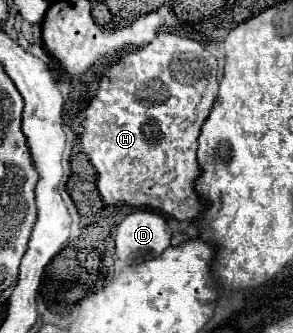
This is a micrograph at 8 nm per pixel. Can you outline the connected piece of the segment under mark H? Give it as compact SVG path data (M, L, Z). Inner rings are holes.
M161 32L153 42L120 58L107 70L95 98L85 106L85 110L79 112L79 108L69 108L69 98L65 100L63 130L67 134L67 146L63 162L89 160L91 168L97 172L95 188L107 206L125 202L129 206L169 214L177 220L193 220L205 212L205 202L195 190L195 180L201 174L201 166L197 164L197 138L203 120L209 116L217 98L217 88L217 60L203 48L203 44Z

